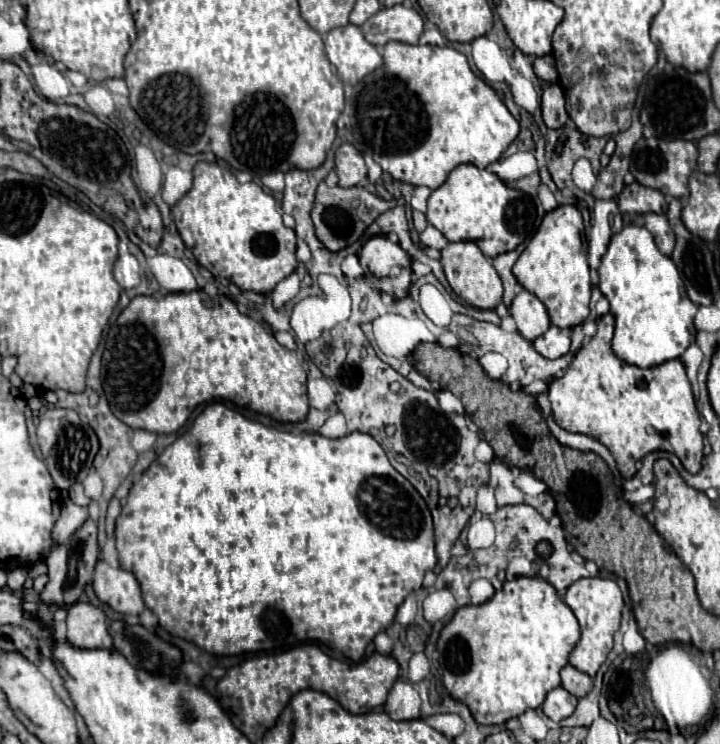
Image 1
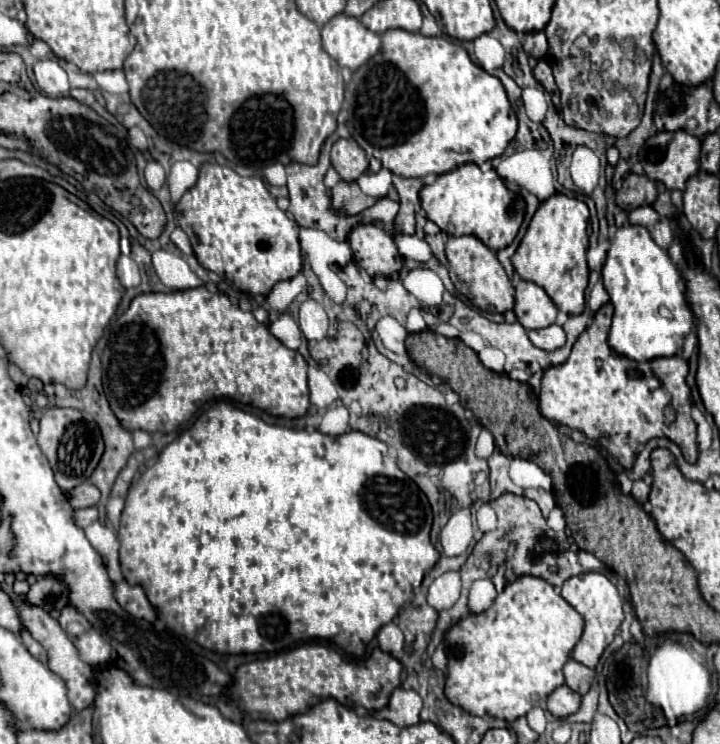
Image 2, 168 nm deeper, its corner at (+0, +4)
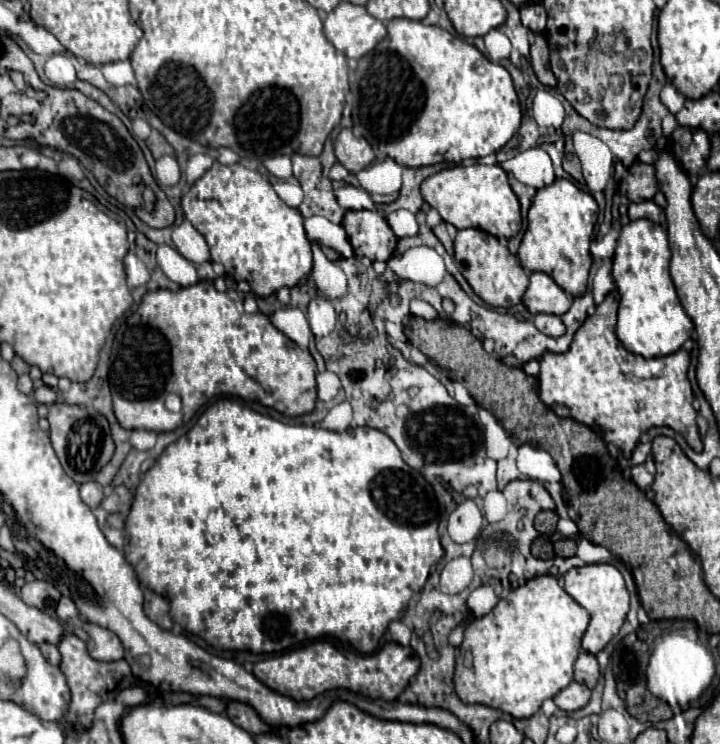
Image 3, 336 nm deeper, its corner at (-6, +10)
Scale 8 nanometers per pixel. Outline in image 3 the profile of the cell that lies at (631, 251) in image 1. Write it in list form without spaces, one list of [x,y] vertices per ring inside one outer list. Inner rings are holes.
[[[636,220],[622,228],[612,264],[612,276],[620,292],[616,336],[626,350],[644,358],[678,352],[694,330],[694,324],[684,312],[670,278],[670,258],[668,236],[660,224]]]

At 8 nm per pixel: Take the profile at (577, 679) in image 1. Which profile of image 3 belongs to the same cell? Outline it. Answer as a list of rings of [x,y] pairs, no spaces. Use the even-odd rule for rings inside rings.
[[[580,652],[578,660],[574,664],[574,680],[588,688],[594,688],[598,678],[600,678],[600,672],[598,672],[596,656],[592,656],[588,652]]]

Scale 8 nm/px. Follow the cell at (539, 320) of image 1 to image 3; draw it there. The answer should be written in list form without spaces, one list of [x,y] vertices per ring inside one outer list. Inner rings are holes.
[[[532,272],[530,286],[522,298],[522,304],[528,308],[532,316],[536,314],[562,316],[570,308],[570,298],[548,274]]]

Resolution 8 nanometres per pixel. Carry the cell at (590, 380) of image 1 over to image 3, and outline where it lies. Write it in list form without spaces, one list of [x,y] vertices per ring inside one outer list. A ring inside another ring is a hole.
[[[610,292],[602,304],[598,304],[596,314],[588,316],[586,322],[580,326],[580,330],[574,334],[572,346],[564,354],[552,354],[546,352],[540,358],[540,398],[546,406],[550,406],[560,418],[572,418],[580,424],[586,424],[594,428],[606,442],[616,444],[622,452],[624,458],[632,456],[632,450],[638,444],[640,434],[648,432],[650,428],[658,426],[668,426],[676,432],[680,432],[688,446],[694,452],[702,450],[702,438],[698,434],[696,426],[696,410],[692,408],[692,386],[688,380],[688,366],[690,366],[690,356],[686,350],[678,350],[676,354],[670,356],[660,356],[660,358],[644,358],[638,354],[632,354],[624,350],[618,344],[614,326],[616,326],[616,310],[618,310],[620,296],[618,292]]]

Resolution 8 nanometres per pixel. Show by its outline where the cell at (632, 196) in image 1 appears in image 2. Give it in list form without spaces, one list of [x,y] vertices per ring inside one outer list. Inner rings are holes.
[[[628,174],[624,178],[622,188],[616,192],[616,204],[622,210],[630,212],[630,210],[634,210],[638,206],[652,204],[656,200],[656,196],[658,196],[658,190],[656,190],[654,182],[648,176]]]

